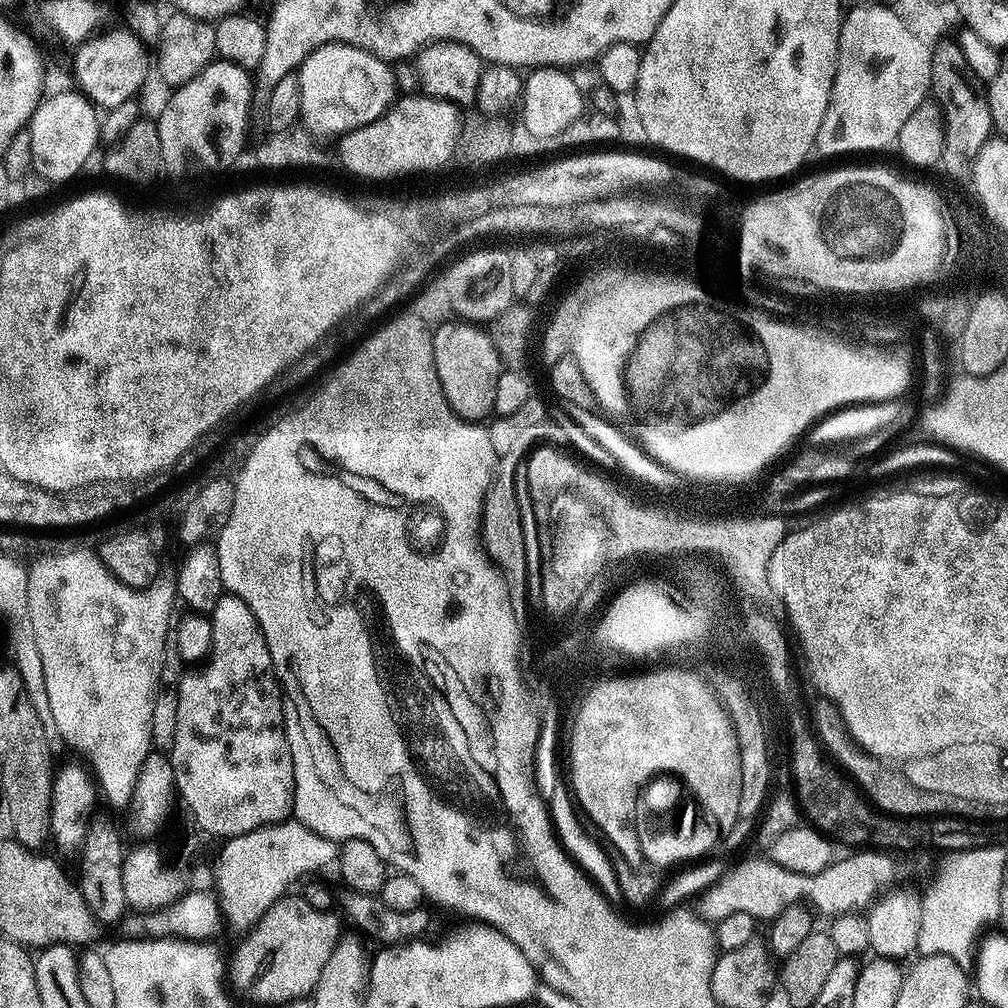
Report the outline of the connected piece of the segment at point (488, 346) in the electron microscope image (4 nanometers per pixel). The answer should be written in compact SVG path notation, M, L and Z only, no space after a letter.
M452 318L437 325L432 332L434 366L438 370L438 382L442 382L442 394L446 394L446 402L450 402L461 418L473 422L487 421L493 415L494 390L502 371L495 339L483 330L475 323Z

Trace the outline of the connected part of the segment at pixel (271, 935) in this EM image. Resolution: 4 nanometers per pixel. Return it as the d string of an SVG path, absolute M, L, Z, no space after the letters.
M284 895L270 908L244 938L246 940L240 948L240 960L252 975L252 992L266 1004L282 1004L286 1000L300 1000L303 996L311 997L322 974L322 966L326 966L330 954L334 954L334 948L342 939L340 920L335 916L335 911L323 912L310 906L310 902L306 902L303 895L292 895Z

